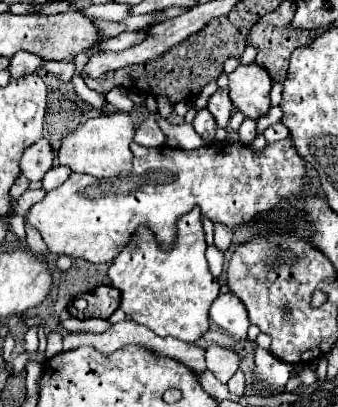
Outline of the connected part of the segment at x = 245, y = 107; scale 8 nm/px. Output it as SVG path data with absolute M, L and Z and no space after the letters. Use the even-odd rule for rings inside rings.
M240 64L232 74L228 74L230 80L230 100L232 104L250 120L258 120L260 116L264 116L270 110L270 88L272 88L272 80L268 76L268 72L264 68L260 68L258 64Z

